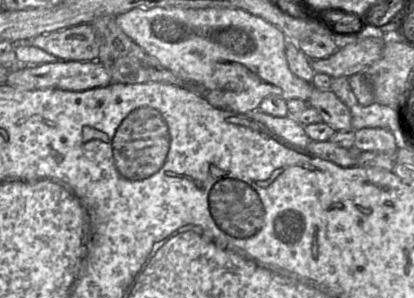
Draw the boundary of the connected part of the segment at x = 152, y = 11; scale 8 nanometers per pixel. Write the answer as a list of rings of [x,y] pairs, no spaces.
[[[133,8],[115,17],[117,25],[138,46],[155,57],[165,68],[179,77],[194,81],[223,97],[227,111],[246,114],[259,109],[260,102],[269,95],[284,100],[300,99],[307,102],[313,86],[294,75],[287,64],[285,47],[288,39],[273,24],[238,8]]]

